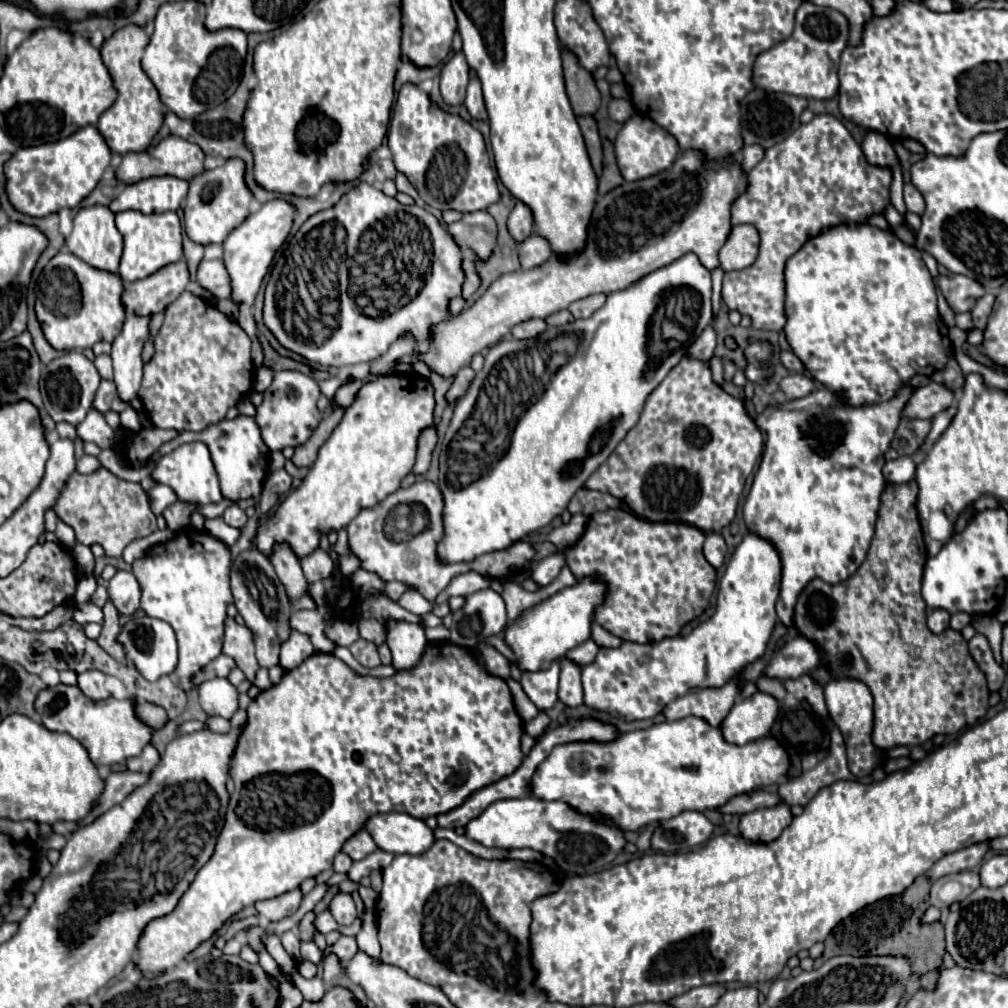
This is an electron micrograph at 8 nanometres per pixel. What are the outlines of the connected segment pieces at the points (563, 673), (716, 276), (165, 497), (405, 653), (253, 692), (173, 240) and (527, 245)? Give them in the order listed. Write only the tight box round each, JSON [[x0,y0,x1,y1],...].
[[558,658,582,706],[712,268,724,317],[148,484,178,514],[386,620,426,670],[222,618,260,698],[116,210,182,282],[518,234,552,270]]

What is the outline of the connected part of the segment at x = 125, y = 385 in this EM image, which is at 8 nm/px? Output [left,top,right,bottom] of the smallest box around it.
[112,314,150,400]

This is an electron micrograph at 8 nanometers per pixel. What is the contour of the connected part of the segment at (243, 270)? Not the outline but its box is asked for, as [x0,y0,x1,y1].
[224,198,296,362]

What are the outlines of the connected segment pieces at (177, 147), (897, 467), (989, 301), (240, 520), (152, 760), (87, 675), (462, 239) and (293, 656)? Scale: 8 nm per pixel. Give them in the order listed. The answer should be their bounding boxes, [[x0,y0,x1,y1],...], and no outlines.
[[116,136,206,184],[882,456,916,484],[972,294,994,330],[224,504,248,528],[126,744,160,774],[78,670,110,700],[448,210,496,258],[280,630,314,670]]

